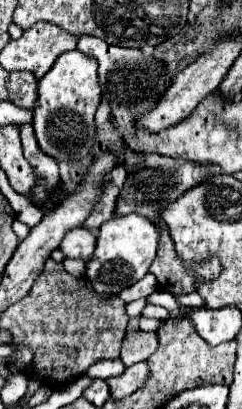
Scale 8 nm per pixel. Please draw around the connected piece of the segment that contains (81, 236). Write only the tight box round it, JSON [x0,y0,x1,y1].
[59,228,95,260]

